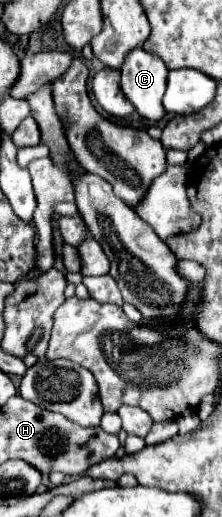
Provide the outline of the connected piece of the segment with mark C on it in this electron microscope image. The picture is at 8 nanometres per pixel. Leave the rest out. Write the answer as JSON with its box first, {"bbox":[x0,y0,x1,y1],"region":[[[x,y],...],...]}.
{"bbox":[121,47,169,121],"region":[[[139,47],[127,55],[121,75],[121,89],[135,105],[137,113],[149,121],[161,121],[167,115],[161,103],[169,75],[165,63],[161,63],[157,55],[149,55]]]}

